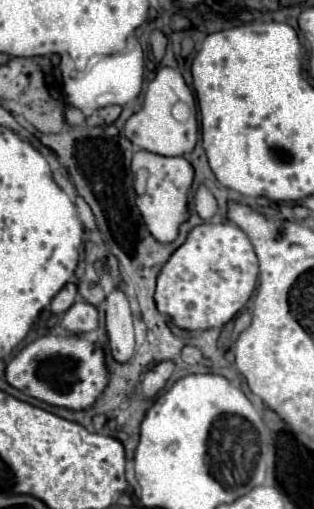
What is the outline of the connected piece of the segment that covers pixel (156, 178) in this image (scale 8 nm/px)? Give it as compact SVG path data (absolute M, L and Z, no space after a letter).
M138 151L132 159L132 171L138 171L138 169L148 169L146 191L136 201L136 205L142 213L142 219L146 223L148 231L160 243L170 243L178 235L180 223L184 223L188 219L186 193L188 193L188 189L192 185L192 177L194 177L192 165L184 157L162 157L162 155L154 155L150 151Z

